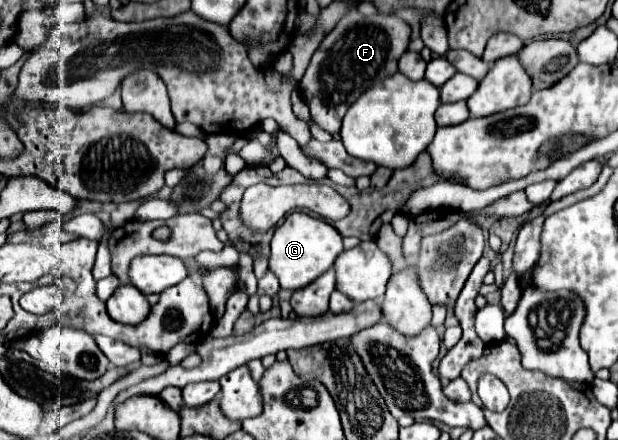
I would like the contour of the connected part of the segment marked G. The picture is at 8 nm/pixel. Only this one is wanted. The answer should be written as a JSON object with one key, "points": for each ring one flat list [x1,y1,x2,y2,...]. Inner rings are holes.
{"points":[[291,213,283,225,275,229,271,239,269,271,279,279,281,289,301,289,315,281,321,273,333,267,337,255,343,251,339,231,323,219,309,217,307,213]]}

